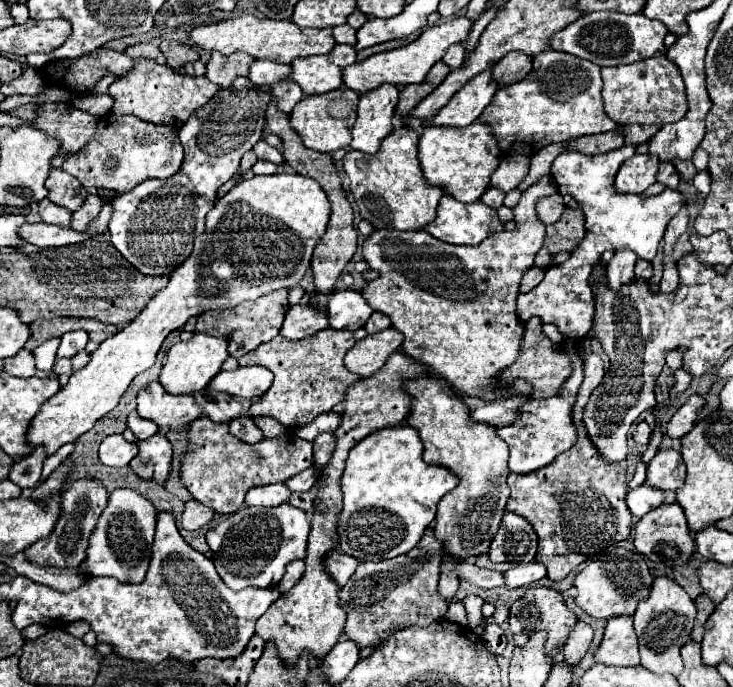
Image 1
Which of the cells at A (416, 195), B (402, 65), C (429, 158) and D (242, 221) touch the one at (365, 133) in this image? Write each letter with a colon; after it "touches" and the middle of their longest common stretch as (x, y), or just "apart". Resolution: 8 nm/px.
A: touches (378, 147)
B: touches (379, 86)
C: apart
D: apart

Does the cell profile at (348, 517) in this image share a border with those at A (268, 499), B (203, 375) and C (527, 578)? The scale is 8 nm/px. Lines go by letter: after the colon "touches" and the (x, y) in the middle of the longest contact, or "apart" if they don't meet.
A: apart
B: apart
C: apart

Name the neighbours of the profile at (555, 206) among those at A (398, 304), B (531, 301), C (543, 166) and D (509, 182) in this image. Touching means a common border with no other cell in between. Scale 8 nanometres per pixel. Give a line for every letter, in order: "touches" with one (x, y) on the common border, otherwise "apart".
A: touches (536, 205)
B: touches (562, 198)
C: apart
D: apart

